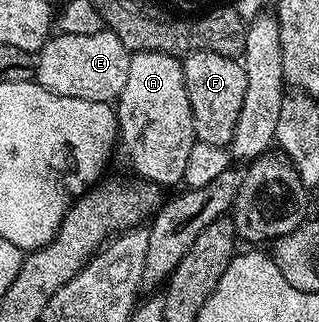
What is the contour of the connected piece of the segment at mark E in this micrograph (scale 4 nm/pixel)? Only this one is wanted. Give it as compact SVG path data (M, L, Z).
M107 30L98 34L53 35L40 47L35 61L35 83L41 84L46 90L66 98L86 98L86 102L102 102L103 104L112 104L120 99L122 86L126 86L126 70L130 70L128 48L122 46L122 42L118 42L118 34Z

